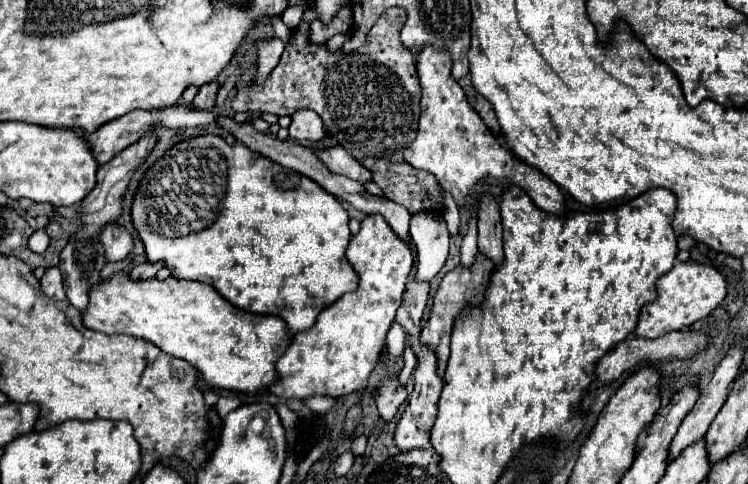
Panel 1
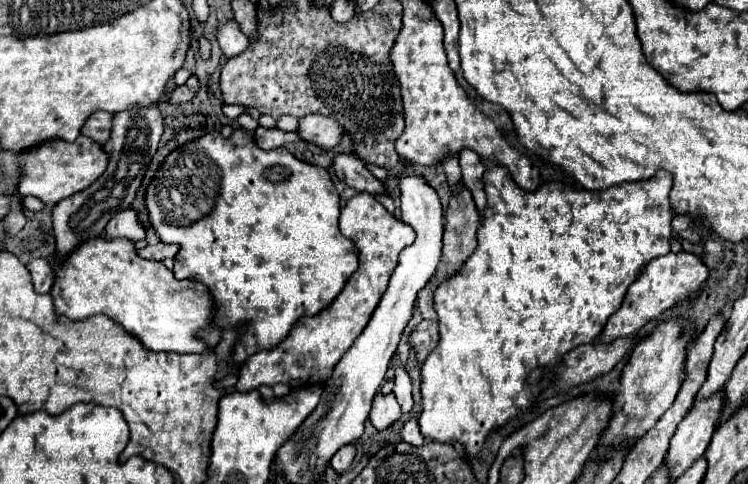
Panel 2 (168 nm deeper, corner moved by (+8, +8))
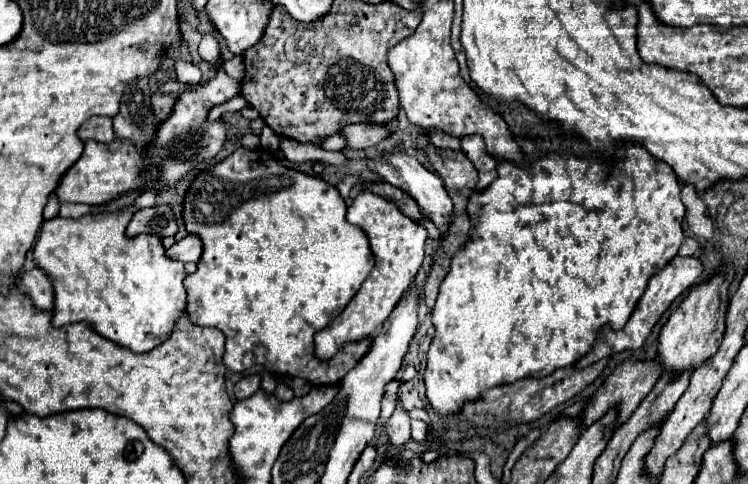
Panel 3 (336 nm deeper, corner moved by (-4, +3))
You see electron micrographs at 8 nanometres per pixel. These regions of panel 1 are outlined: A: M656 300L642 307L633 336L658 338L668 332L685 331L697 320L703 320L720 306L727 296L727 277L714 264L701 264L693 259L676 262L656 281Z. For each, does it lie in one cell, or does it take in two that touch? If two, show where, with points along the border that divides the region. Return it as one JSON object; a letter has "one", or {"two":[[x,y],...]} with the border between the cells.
{"A":"one"}

